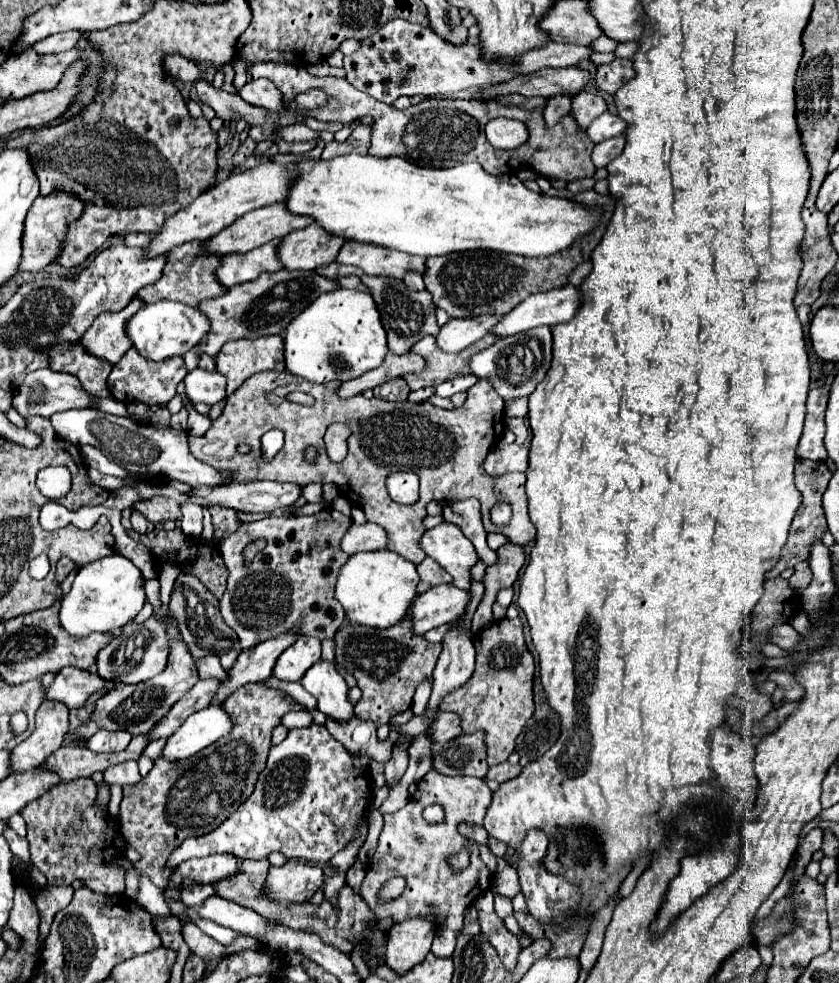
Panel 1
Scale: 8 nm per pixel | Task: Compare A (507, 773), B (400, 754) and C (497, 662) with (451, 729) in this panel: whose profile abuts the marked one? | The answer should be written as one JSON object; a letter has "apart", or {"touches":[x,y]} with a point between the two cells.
{"A":"apart","B":"apart","C":{"touches":[460,717]}}

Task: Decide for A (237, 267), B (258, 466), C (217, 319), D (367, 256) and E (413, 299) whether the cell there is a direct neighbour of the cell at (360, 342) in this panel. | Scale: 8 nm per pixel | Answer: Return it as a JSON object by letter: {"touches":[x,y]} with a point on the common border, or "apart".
{"A":"apart","B":{"touches":[310,380]},"C":{"touches":[307,307]},"D":"apart","E":{"touches":[381,320]}}

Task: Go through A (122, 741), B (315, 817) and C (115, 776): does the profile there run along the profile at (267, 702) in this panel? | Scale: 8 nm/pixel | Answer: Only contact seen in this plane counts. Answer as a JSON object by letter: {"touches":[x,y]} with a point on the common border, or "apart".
{"A":"apart","B":{"touches":[227,817]},"C":{"touches":[132,784]}}

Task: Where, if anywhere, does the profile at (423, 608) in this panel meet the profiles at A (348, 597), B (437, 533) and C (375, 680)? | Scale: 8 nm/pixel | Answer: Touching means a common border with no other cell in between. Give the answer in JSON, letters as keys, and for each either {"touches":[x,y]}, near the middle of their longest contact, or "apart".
{"A":{"touches":[411,605]},"B":{"touches":[459,587]},"C":{"touches":[412,627]}}

